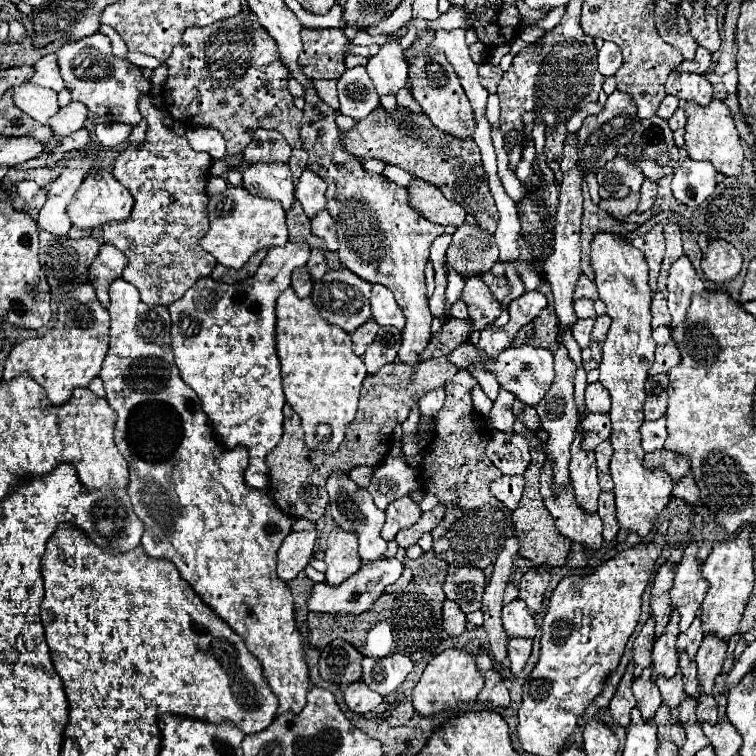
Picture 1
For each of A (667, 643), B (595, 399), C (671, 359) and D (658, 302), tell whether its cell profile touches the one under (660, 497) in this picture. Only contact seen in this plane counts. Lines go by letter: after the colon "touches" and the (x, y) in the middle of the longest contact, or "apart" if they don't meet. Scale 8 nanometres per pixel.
A: apart
B: touches (608, 392)
C: touches (653, 360)
D: touches (650, 311)

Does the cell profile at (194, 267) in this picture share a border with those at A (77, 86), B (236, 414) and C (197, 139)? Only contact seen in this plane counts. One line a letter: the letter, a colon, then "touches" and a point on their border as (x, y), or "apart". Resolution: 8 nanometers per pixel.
A: touches (137, 104)
B: touches (188, 289)
C: touches (197, 150)

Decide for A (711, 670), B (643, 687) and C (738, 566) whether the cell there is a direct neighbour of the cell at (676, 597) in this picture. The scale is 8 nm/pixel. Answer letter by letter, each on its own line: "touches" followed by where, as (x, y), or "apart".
A: apart
B: apart
C: touches (707, 588)

